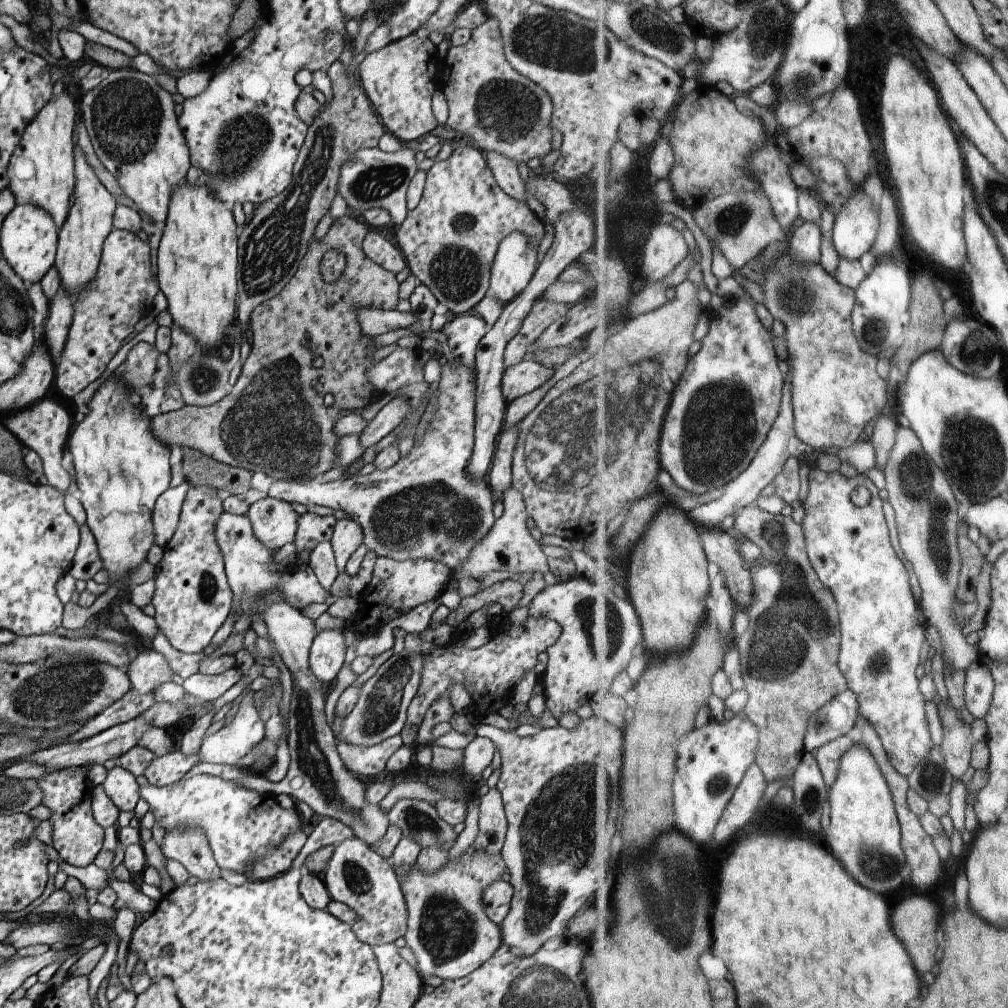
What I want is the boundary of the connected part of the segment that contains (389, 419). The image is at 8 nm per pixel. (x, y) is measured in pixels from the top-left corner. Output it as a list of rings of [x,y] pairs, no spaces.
[[[394,397],[369,421],[368,426],[359,436],[362,445],[368,448],[380,442],[405,420],[410,410],[411,406],[406,397]]]

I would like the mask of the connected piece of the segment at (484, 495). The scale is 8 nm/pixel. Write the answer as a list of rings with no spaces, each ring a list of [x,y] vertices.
[[[455,358],[455,361],[447,362],[442,366],[442,378],[440,378],[440,388],[438,390],[438,398],[436,398],[434,418],[432,418],[432,421],[429,423],[428,428],[426,428],[422,438],[414,443],[412,450],[410,450],[406,456],[400,457],[393,467],[382,470],[376,469],[369,475],[354,475],[351,478],[341,478],[332,482],[321,482],[322,475],[316,479],[309,480],[308,482],[273,480],[268,496],[288,501],[294,500],[305,505],[319,504],[322,506],[329,506],[335,511],[341,510],[344,513],[349,514],[348,518],[354,519],[359,526],[362,527],[365,538],[364,544],[367,546],[367,550],[372,550],[377,557],[391,558],[396,562],[407,561],[408,559],[415,561],[424,559],[443,564],[450,568],[450,570],[458,569],[470,558],[473,548],[490,534],[491,528],[494,526],[497,519],[493,513],[492,490],[488,484],[487,478],[479,479],[471,472],[468,472],[467,469],[475,441],[475,391],[477,390],[475,380],[472,370],[468,370],[468,368],[466,368],[462,362],[458,361],[457,358]]]

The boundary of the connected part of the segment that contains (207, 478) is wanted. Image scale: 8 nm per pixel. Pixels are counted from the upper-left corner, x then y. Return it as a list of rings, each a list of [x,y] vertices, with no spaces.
[[[182,447],[182,474],[190,486],[208,485],[225,490],[228,495],[245,495],[250,489],[253,472],[221,463],[199,450]]]

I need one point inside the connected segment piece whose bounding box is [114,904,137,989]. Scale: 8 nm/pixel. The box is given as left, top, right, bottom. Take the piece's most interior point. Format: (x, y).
(125, 922)

